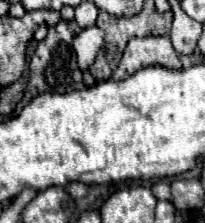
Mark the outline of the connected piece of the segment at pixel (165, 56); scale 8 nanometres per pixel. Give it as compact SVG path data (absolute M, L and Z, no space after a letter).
M146 36L132 38L124 50L118 70L112 74L114 80L124 80L144 66L164 66L170 70L180 70L180 58L168 36Z

